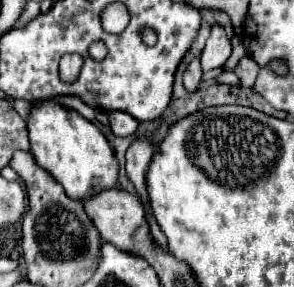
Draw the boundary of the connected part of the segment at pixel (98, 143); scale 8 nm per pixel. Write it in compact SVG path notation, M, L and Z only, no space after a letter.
M42 101L32 105L26 125L36 163L64 187L68 197L84 201L94 193L118 187L118 159L94 123L54 101Z

